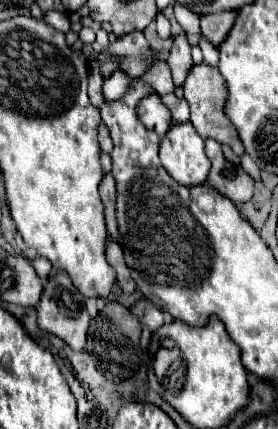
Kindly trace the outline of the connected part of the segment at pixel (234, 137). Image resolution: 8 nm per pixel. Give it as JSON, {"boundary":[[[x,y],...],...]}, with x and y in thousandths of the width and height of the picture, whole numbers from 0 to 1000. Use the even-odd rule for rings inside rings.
{"boundary":[[[741,145],[727,149],[698,149],[676,168],[676,182],[662,191],[662,228],[676,233],[683,242],[683,256],[691,256],[691,275],[683,284],[698,289],[705,308],[727,317],[727,322],[770,322],[784,326],[791,336],[813,336],[835,345],[835,354],[856,364],[856,354],[878,354],[878,340],[856,322],[856,308],[842,303],[842,294],[827,289],[827,280],[813,275],[806,266],[806,238],[813,238],[813,191],[806,182],[791,177],[791,168],[763,154],[748,154]]]}

